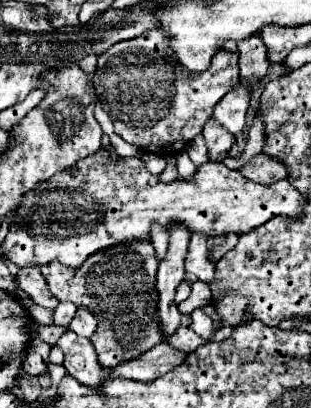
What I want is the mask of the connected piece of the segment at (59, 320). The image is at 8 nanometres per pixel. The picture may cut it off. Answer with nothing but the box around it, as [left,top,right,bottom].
[53,303,77,325]

